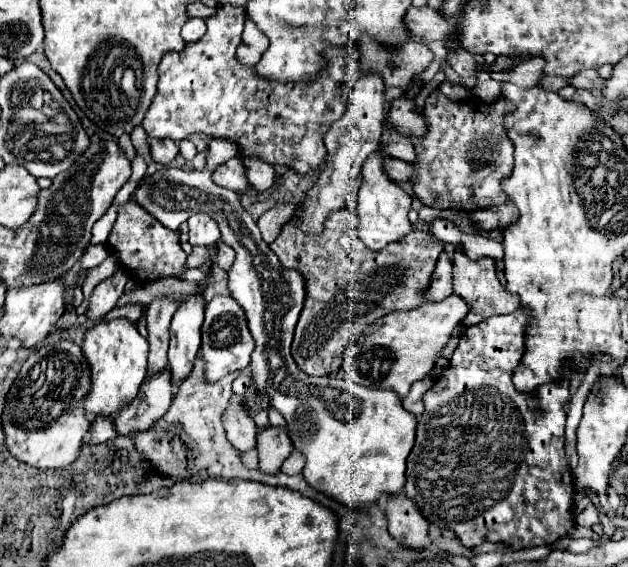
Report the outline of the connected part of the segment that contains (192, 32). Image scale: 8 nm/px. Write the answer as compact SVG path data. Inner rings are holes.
M189 17L181 29L181 35L185 41L199 41L203 33L205 33L205 19L199 19L199 17L197 19Z

